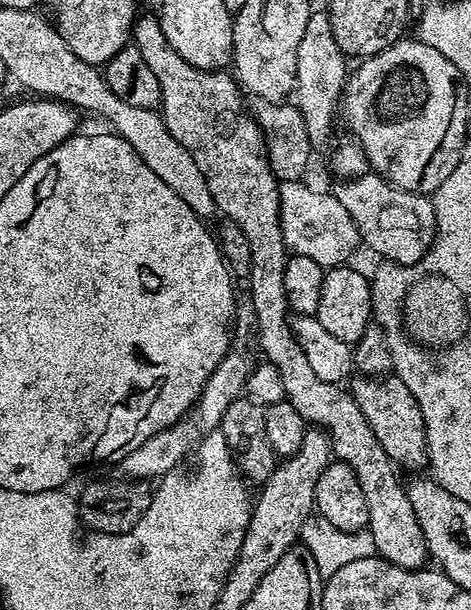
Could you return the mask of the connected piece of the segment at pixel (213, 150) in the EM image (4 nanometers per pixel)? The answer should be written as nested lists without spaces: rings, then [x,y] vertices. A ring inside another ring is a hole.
[[[138,16],[131,41],[139,51],[143,51],[144,61],[159,78],[160,112],[166,127],[199,165],[216,212],[225,213],[221,215],[239,223],[247,238],[247,247],[251,247],[251,271],[247,284],[253,317],[257,320],[260,356],[270,361],[283,378],[285,400],[295,407],[295,411],[299,411],[299,415],[303,415],[310,426],[324,430],[332,456],[355,471],[355,479],[359,479],[359,487],[363,487],[363,496],[367,498],[367,532],[374,537],[376,556],[404,569],[426,568],[430,560],[429,547],[411,507],[406,486],[401,486],[400,479],[393,474],[395,466],[392,459],[383,447],[379,447],[379,439],[375,439],[375,431],[371,431],[352,392],[315,375],[311,363],[307,363],[307,355],[303,355],[303,347],[299,347],[297,334],[293,332],[289,300],[283,291],[287,250],[280,225],[279,182],[263,156],[261,129],[247,109],[241,106],[241,97],[237,94],[238,82],[230,74],[229,78],[228,72],[197,69],[184,61],[175,47],[167,43],[167,35],[163,35],[156,16]]]

